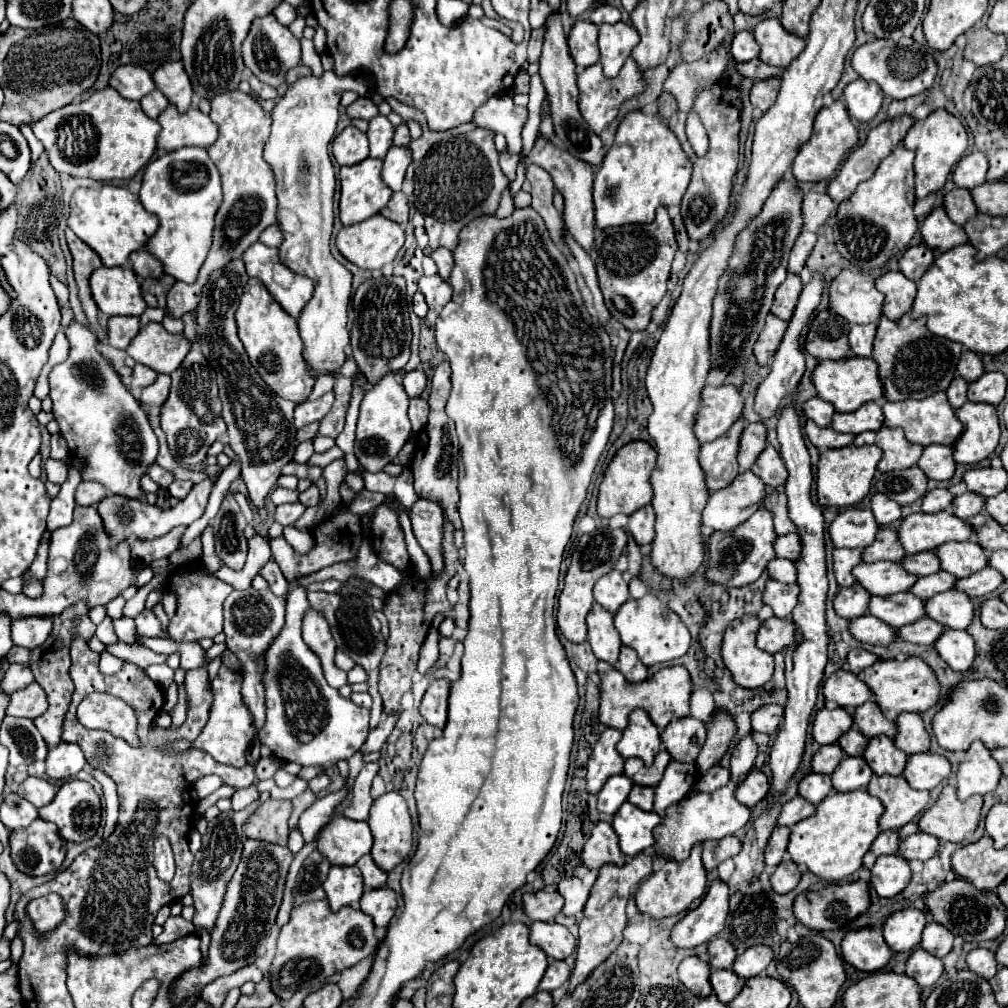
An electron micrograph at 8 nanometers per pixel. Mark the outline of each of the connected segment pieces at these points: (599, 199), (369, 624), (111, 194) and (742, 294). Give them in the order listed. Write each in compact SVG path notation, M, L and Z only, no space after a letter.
M642 110L628 112L594 178L596 226L608 228L654 222L658 206L674 206L682 202L690 176L690 158L682 152L682 146L668 124L658 114L644 114Z
M342 588L336 594L310 592L308 590L306 596L308 596L310 606L316 612L320 612L326 618L326 622L330 624L330 632L332 632L332 638L336 640L338 650L342 650L346 656L350 656L356 664L360 664L366 670L368 684L370 684L368 692L374 700L370 722L380 722L382 720L382 698L380 698L380 692L378 692L378 666L380 666L380 660L382 660L384 650L386 650L386 640L380 634L380 622L374 616L372 598L358 588Z
M78 188L70 200L68 226L100 256L104 266L126 266L128 254L144 248L146 240L158 230L158 218L146 212L138 196L128 192L126 188Z
M780 180L764 202L762 212L740 232L728 260L728 268L720 276L714 300L714 314L710 322L712 368L732 372L752 356L752 348L774 302L774 292L786 280L790 250L802 232L802 200L804 194L796 188L796 182Z

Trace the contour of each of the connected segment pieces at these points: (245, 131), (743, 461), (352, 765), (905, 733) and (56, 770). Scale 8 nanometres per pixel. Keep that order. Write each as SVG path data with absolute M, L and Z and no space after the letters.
M240 90L214 96L210 118L218 124L218 138L208 148L210 158L214 160L220 176L222 176L222 192L224 200L214 216L214 236L212 248L206 256L206 262L200 268L200 276L196 284L176 282L168 292L168 312L174 318L180 318L186 312L192 312L198 306L198 296L202 296L202 288L206 280L210 280L210 272L224 268L230 260L242 258L246 248L260 238L268 226L276 222L276 194L274 194L274 174L266 160L262 158L266 140L270 138L272 116L266 114L258 102L254 102L248 94Z
M752 422L744 428L740 438L740 452L738 452L738 464L740 472L746 472L756 462L756 456L762 454L766 448L766 426L762 422Z
M358 750L350 759L348 759L349 774L347 778L348 784L353 786L356 776L358 776L360 770L364 767L363 754Z
M900 714L896 720L898 734L894 738L894 744L906 752L908 756L918 752L928 752L930 748L930 734L926 732L920 714Z
M60 742L58 746L48 750L46 758L46 774L50 778L62 778L68 780L76 776L84 768L86 760L78 744L72 742Z

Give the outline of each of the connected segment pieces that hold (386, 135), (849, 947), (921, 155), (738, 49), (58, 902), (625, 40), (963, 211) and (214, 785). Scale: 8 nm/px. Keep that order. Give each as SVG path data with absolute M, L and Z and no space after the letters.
M386 116L372 118L366 134L370 140L370 156L384 158L388 148L392 146L392 136L394 136L394 126L388 122L388 118Z
M860 928L846 932L842 940L842 956L848 964L862 972L878 972L892 958L890 946L884 942L880 928Z
M934 110L928 118L916 120L916 124L906 134L902 146L906 150L914 150L914 172L916 172L916 198L924 198L928 194L934 194L944 188L948 174L952 172L954 164L964 156L968 146L966 128L960 124L960 120L946 110Z
M736 32L730 50L732 50L734 60L740 64L740 62L748 62L748 60L758 58L760 46L758 46L758 42L754 40L752 32Z
M48 894L32 900L26 910L38 932L50 932L64 920L64 904L58 894Z
M624 22L600 26L600 36L598 36L600 62L604 66L606 78L614 78L618 74L618 70L622 68L632 48L638 44L638 40L640 40L638 32Z
M954 188L952 192L948 192L944 196L944 208L946 208L948 216L960 226L964 226L966 220L970 220L978 214L974 198L970 196L970 190L966 190L966 188Z
M208 775L199 778L194 783L194 790L197 792L200 799L203 799L223 785L222 779L217 775Z

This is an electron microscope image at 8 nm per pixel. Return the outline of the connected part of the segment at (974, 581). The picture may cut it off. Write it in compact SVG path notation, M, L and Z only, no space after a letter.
M986 566L982 572L976 572L974 576L958 580L956 590L966 592L970 598L982 598L992 594L1002 582L1004 582L1004 576L1000 572L994 572L994 568Z

